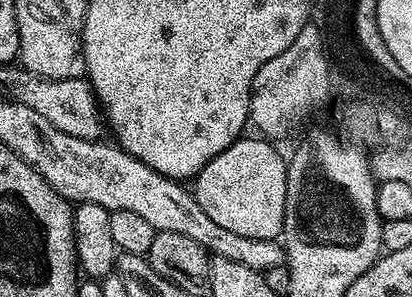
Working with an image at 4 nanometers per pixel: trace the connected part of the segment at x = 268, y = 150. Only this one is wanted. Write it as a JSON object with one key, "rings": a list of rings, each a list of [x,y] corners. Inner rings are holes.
{"rings":[[[258,136],[246,137],[235,140],[197,174],[192,193],[200,208],[204,208],[216,224],[231,232],[253,238],[278,238],[286,211],[287,159],[278,155],[274,147],[277,145]]]}

